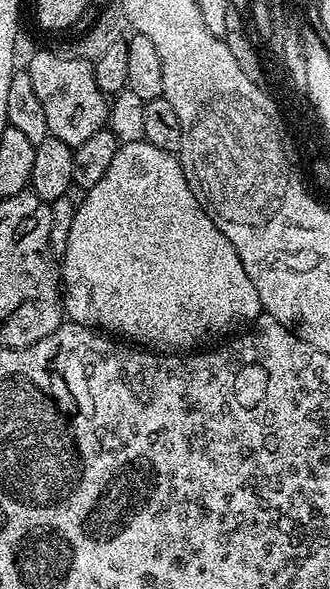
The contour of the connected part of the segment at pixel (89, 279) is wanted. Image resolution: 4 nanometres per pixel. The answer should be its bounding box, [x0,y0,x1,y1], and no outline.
[62,141,261,353]

